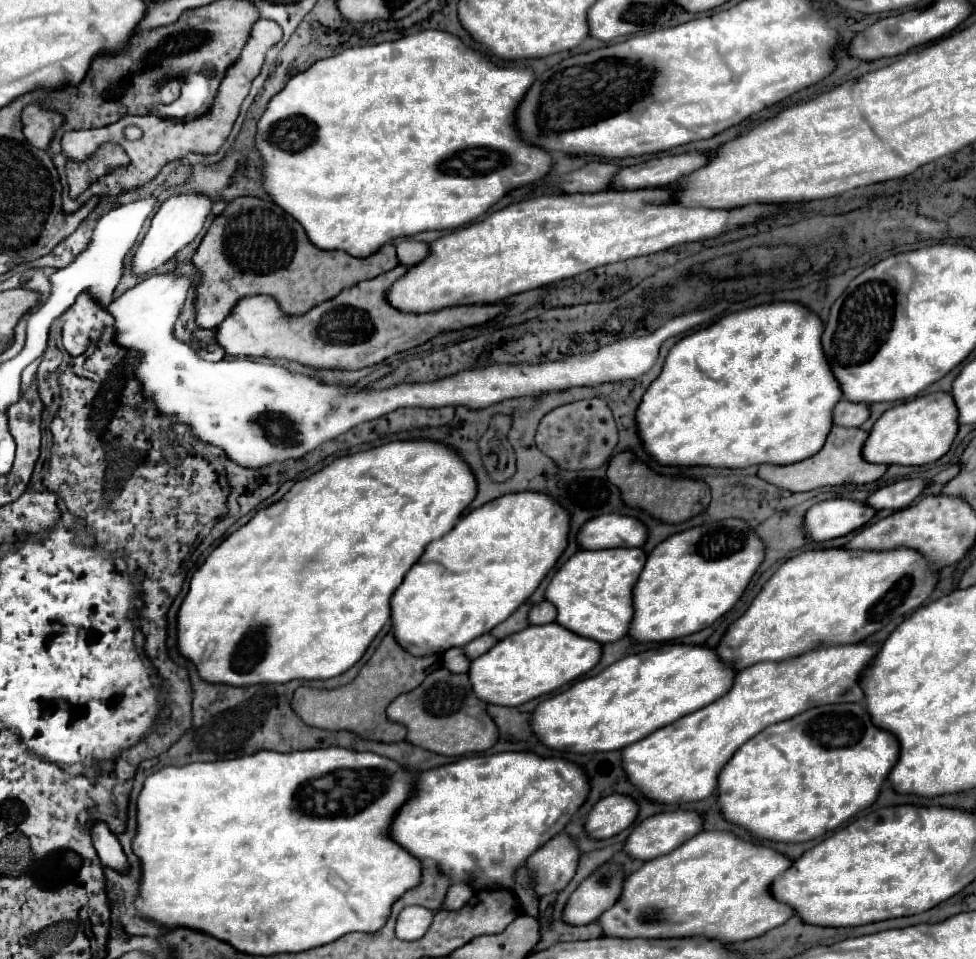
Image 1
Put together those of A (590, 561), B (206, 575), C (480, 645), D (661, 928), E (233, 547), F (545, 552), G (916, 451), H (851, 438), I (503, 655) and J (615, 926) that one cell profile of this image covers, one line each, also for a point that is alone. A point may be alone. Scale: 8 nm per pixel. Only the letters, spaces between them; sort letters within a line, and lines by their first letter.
A
B E
C
D J
F
G
H
I

